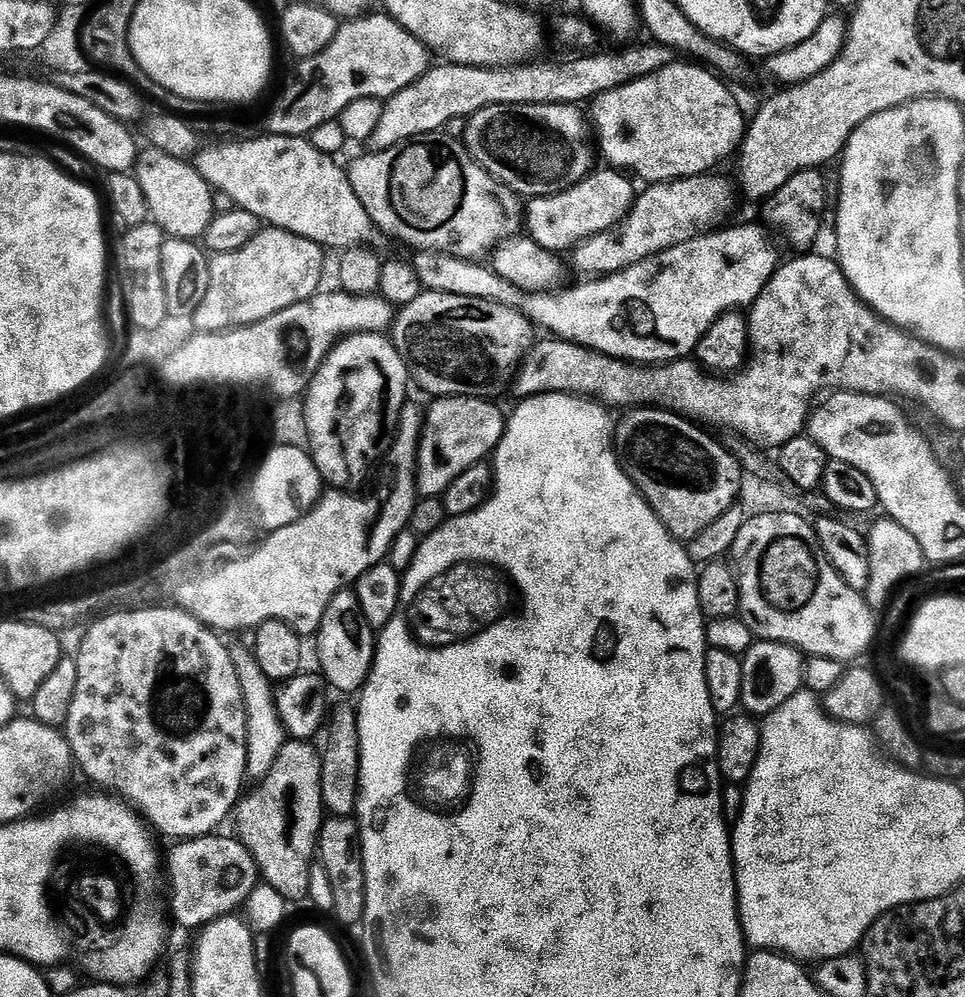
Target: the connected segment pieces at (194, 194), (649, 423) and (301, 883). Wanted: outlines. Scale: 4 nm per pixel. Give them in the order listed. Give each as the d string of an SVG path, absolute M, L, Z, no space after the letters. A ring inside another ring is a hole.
M145 147L136 157L134 175L146 194L151 223L163 230L165 237L173 240L199 241L213 218L213 187L189 161L166 154L161 148Z
M640 406L625 416L628 417L621 424L619 421L614 428L618 455L628 475L648 499L648 504L677 540L693 540L698 534L702 534L702 530L706 530L706 526L710 526L710 522L714 522L714 518L722 518L722 514L726 514L726 510L737 503L742 467L714 437L707 436L700 429L703 427L671 410L655 406Z
M285 739L274 766L234 809L235 835L250 850L263 883L274 886L288 902L307 897L320 834L326 828L322 796L324 758L321 749L314 745L307 740Z

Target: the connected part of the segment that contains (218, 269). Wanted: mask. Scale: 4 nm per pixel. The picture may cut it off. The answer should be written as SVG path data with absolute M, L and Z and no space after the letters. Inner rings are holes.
M265 227L242 250L213 255L210 260L210 286L206 290L206 298L202 298L202 306L198 306L194 317L195 326L202 332L226 332L229 328L244 328L254 322L262 322L270 318L270 314L278 314L278 310L286 310L298 302L308 300L321 291L320 279L324 276L325 249L310 242L306 238L296 236L281 228Z

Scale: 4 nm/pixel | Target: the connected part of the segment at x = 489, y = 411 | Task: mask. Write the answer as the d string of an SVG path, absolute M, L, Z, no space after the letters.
M479 395L442 396L433 399L432 405L426 408L424 431L420 433L420 449L416 455L416 491L421 497L443 497L447 488L458 478L458 474L470 470L470 466L485 463L500 445L500 440L504 437L505 413L500 413L498 405L480 399L484 398Z

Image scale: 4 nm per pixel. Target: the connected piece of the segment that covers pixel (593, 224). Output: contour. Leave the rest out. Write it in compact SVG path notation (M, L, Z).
M593 170L573 188L567 188L566 191L553 196L538 196L529 199L527 201L527 235L547 252L561 254L560 252L564 251L567 253L580 241L619 224L627 216L634 203L634 191L632 192L631 184L633 181L623 171L607 171Z

